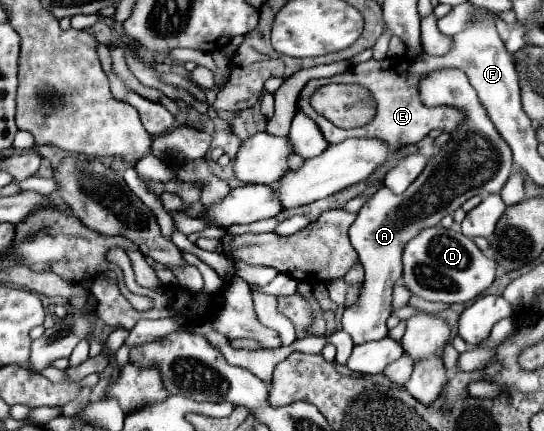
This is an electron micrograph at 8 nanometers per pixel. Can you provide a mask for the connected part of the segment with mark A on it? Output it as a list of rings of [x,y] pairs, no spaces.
[[[438,69],[422,77],[418,85],[420,99],[426,107],[456,107],[464,113],[464,121],[450,133],[450,141],[430,157],[418,179],[402,193],[396,195],[388,187],[380,187],[372,199],[358,211],[350,227],[350,241],[356,249],[366,279],[354,307],[344,309],[342,329],[352,337],[354,345],[378,341],[386,337],[386,319],[392,311],[392,287],[402,275],[402,251],[406,243],[424,227],[438,225],[448,213],[454,213],[464,201],[474,195],[500,193],[502,185],[512,173],[510,147],[498,135],[486,109],[482,107],[474,87],[468,83],[466,73],[460,69]]]

